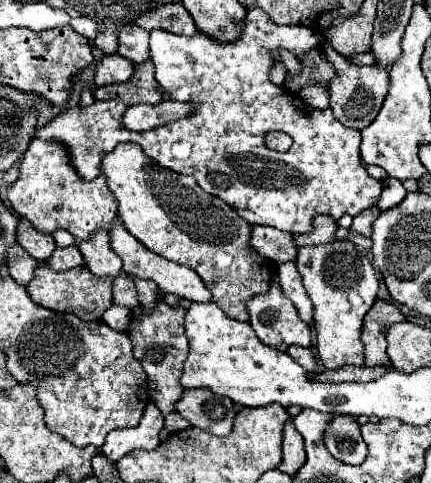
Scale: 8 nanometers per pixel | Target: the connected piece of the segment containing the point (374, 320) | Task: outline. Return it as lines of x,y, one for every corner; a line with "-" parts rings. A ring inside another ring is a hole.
376,300
372,310
364,316
362,342
364,342
364,364
366,366
392,366
386,354
386,328
402,322
404,314
390,302

